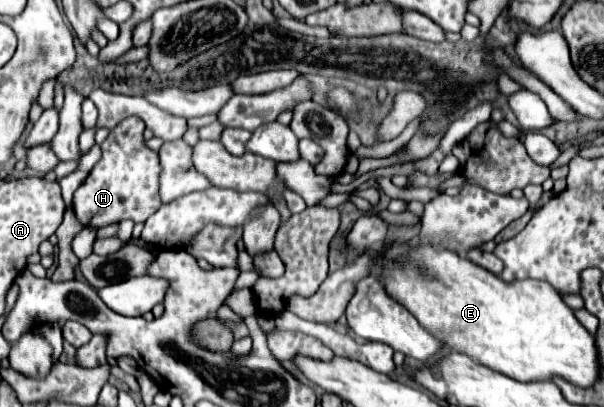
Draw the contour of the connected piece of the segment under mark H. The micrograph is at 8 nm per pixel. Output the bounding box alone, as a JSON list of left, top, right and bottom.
[74,116,162,230]

